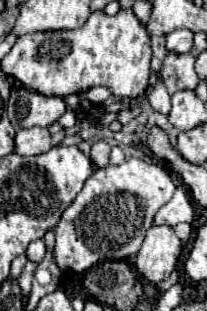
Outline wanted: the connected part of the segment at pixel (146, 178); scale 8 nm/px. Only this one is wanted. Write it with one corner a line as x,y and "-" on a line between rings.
128,158
120,166
96,168
94,174
86,180
82,192
64,210
58,226
54,228
54,236
56,236
56,244
54,244
54,252
52,252
54,262
58,264
58,268
62,272
72,270
76,274
84,274
90,266
94,266
102,260
128,260
130,256
138,254
144,234
152,226
154,214
158,212
160,206
164,206
172,198
174,190
176,190
176,186
172,182
172,176
160,164
144,162
140,158

